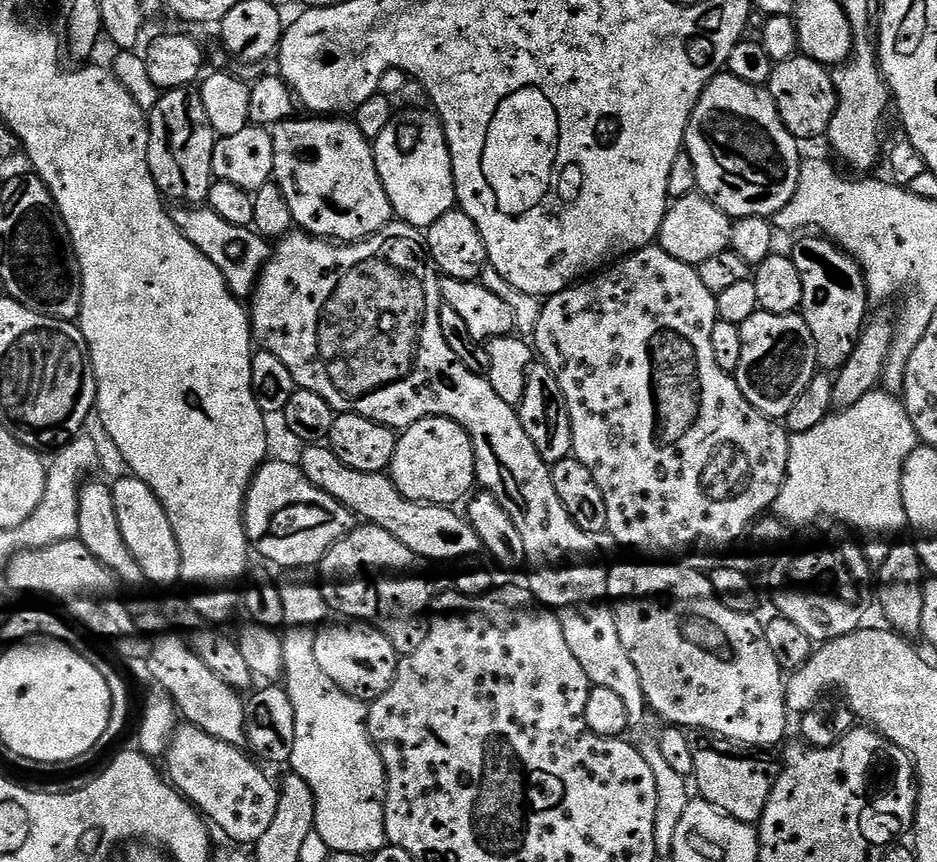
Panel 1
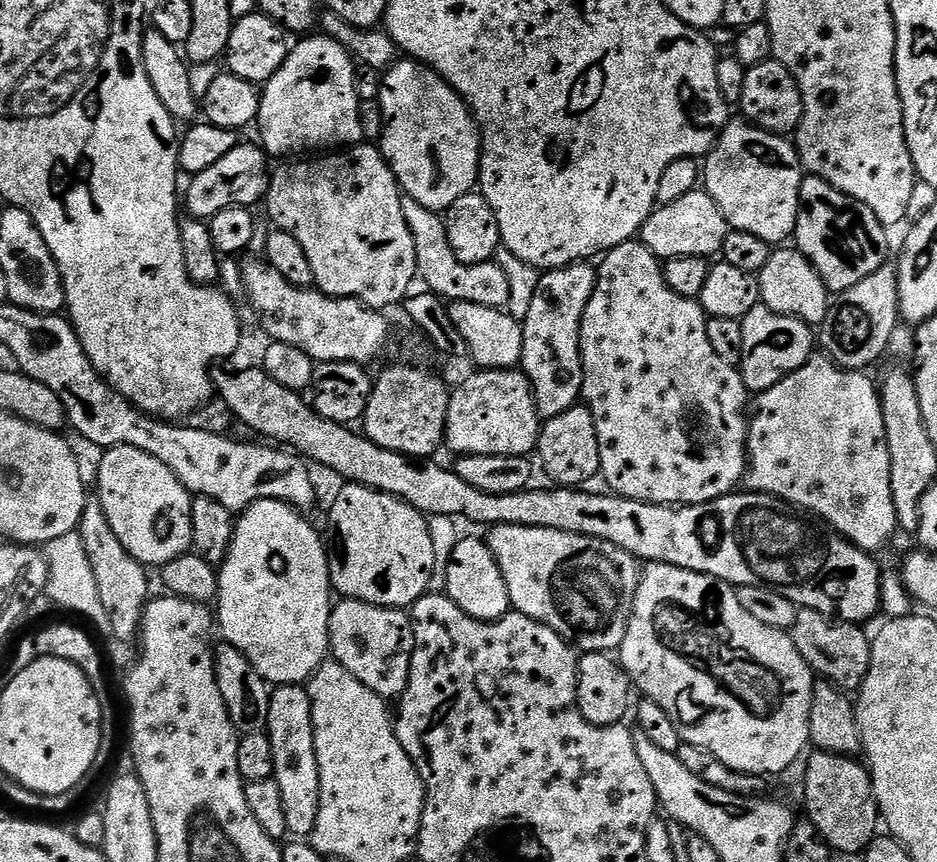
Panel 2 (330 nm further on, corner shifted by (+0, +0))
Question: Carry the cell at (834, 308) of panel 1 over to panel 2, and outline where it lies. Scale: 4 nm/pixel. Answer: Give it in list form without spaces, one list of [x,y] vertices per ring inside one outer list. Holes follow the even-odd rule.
[[[805,175],[800,183],[800,213],[796,219],[794,244],[814,266],[829,293],[846,293],[858,286],[862,278],[889,263],[888,236],[889,229],[874,218],[870,206],[862,206],[862,202],[842,194],[822,178]]]

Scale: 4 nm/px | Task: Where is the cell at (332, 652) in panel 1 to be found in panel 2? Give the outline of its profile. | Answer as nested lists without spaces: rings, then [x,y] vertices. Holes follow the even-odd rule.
[[[341,599],[332,609],[328,623],[331,655],[342,667],[350,670],[374,694],[399,698],[408,688],[410,662],[414,650],[412,617],[399,608],[379,608],[361,600]]]

